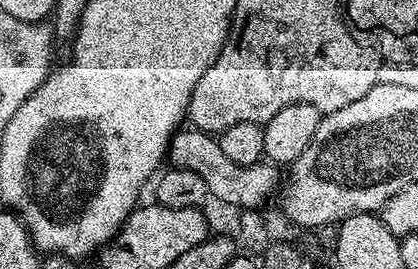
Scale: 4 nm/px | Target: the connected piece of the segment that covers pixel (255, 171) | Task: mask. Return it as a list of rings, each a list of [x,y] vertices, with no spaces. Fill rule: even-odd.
[[[199,130],[177,131],[168,146],[167,159],[173,168],[194,170],[206,182],[209,197],[221,200],[224,204],[233,204],[236,210],[259,209],[263,200],[277,195],[282,184],[282,172],[271,162],[261,162],[254,166],[238,166],[222,154],[222,146],[215,135]],[[172,160],[172,161],[171,161]]]

